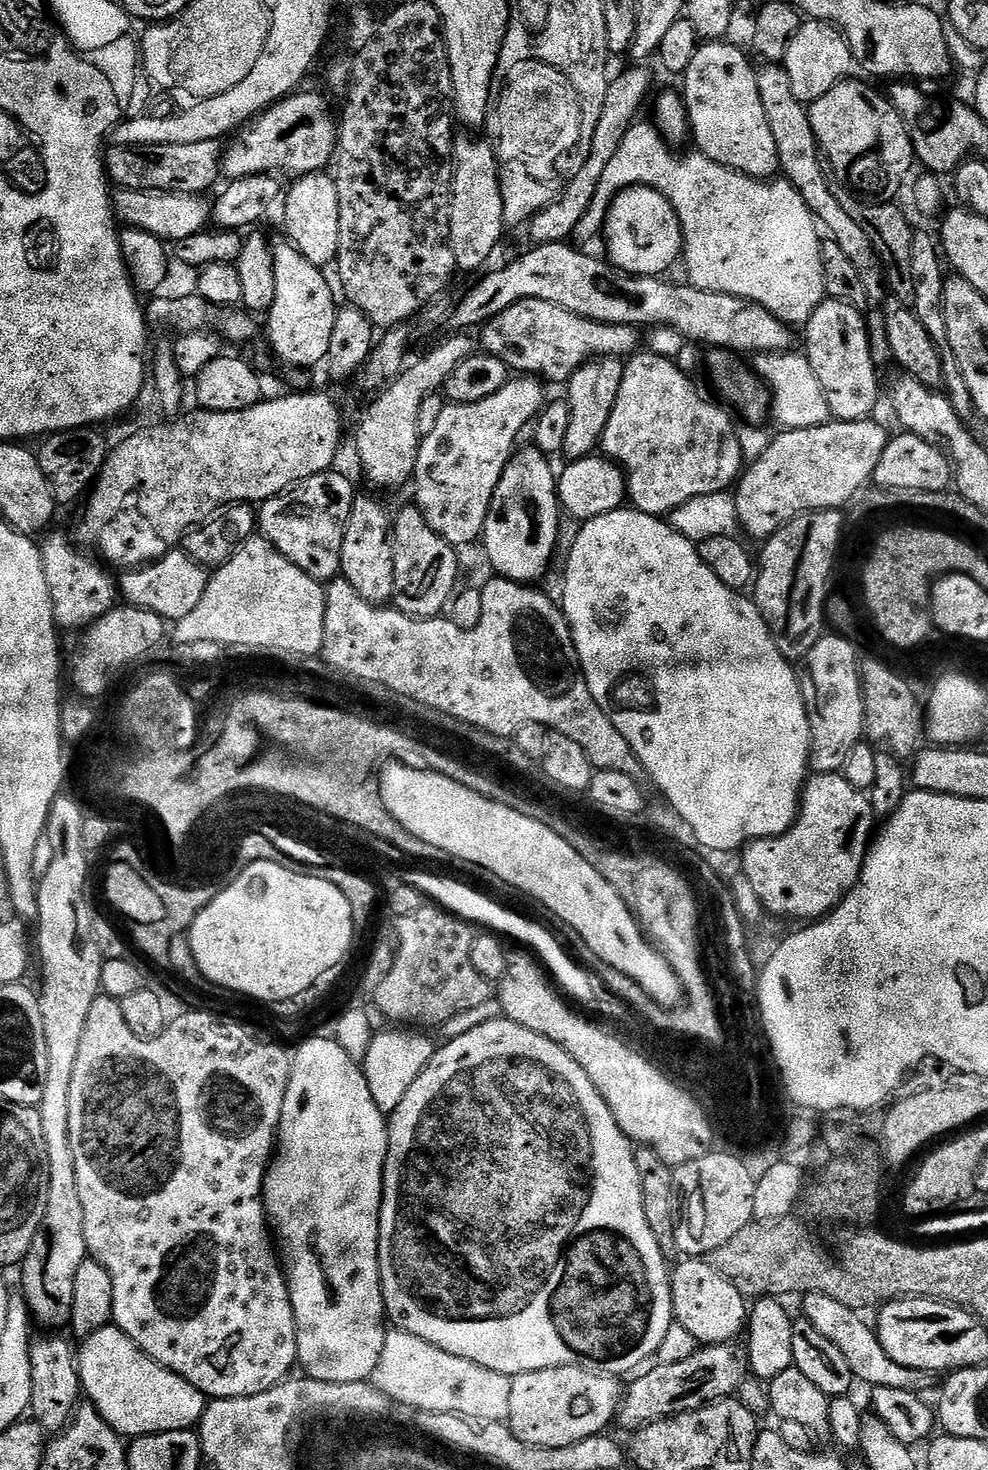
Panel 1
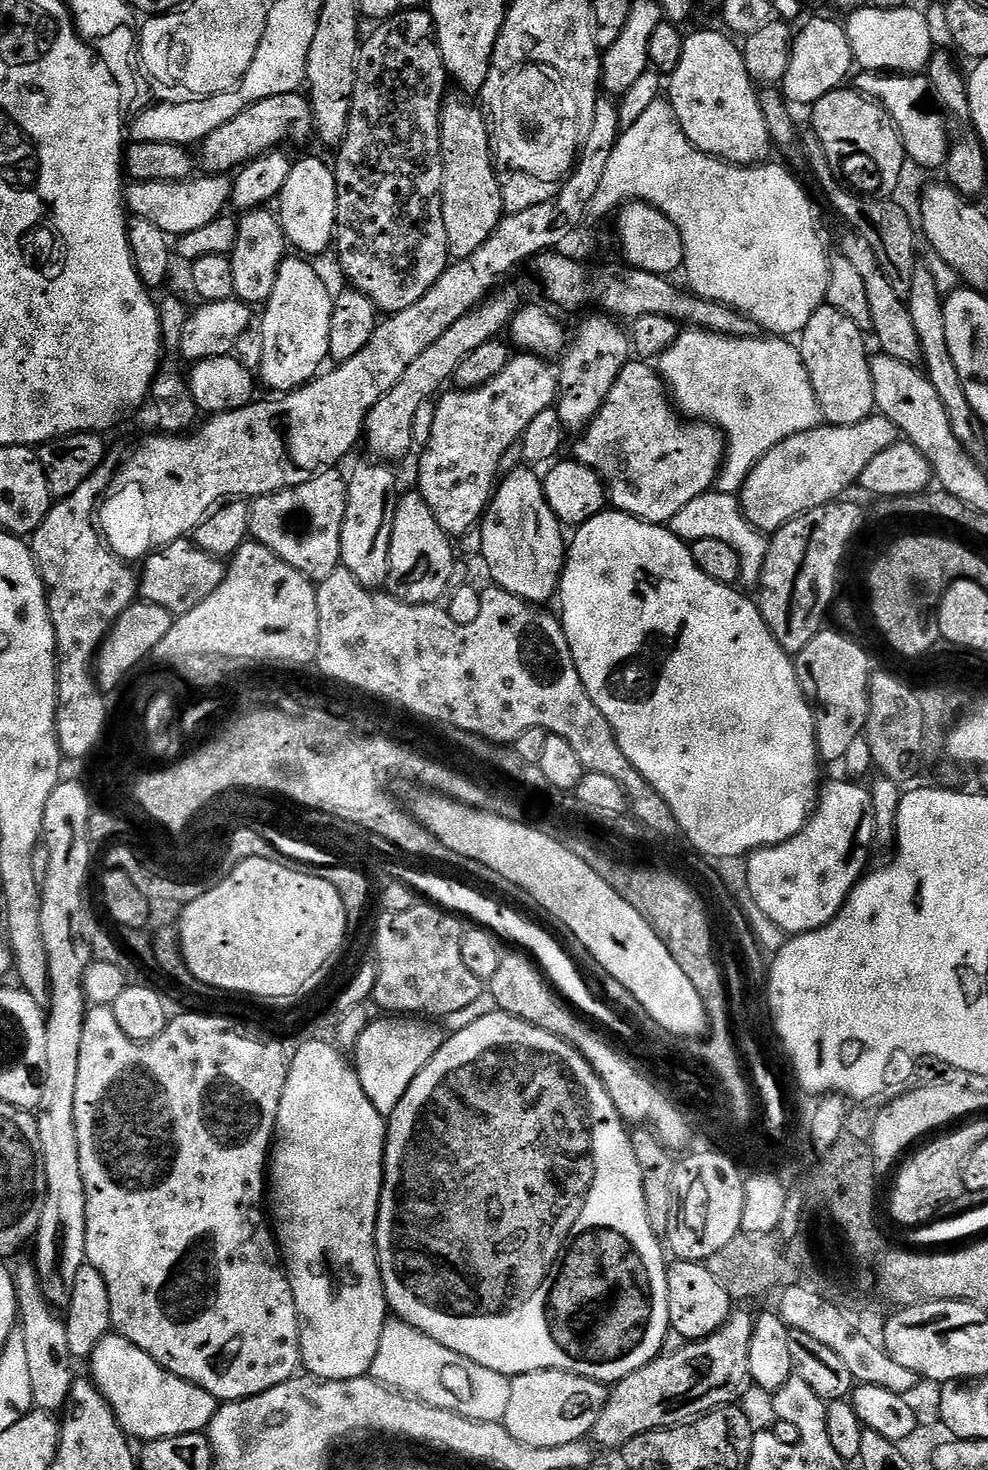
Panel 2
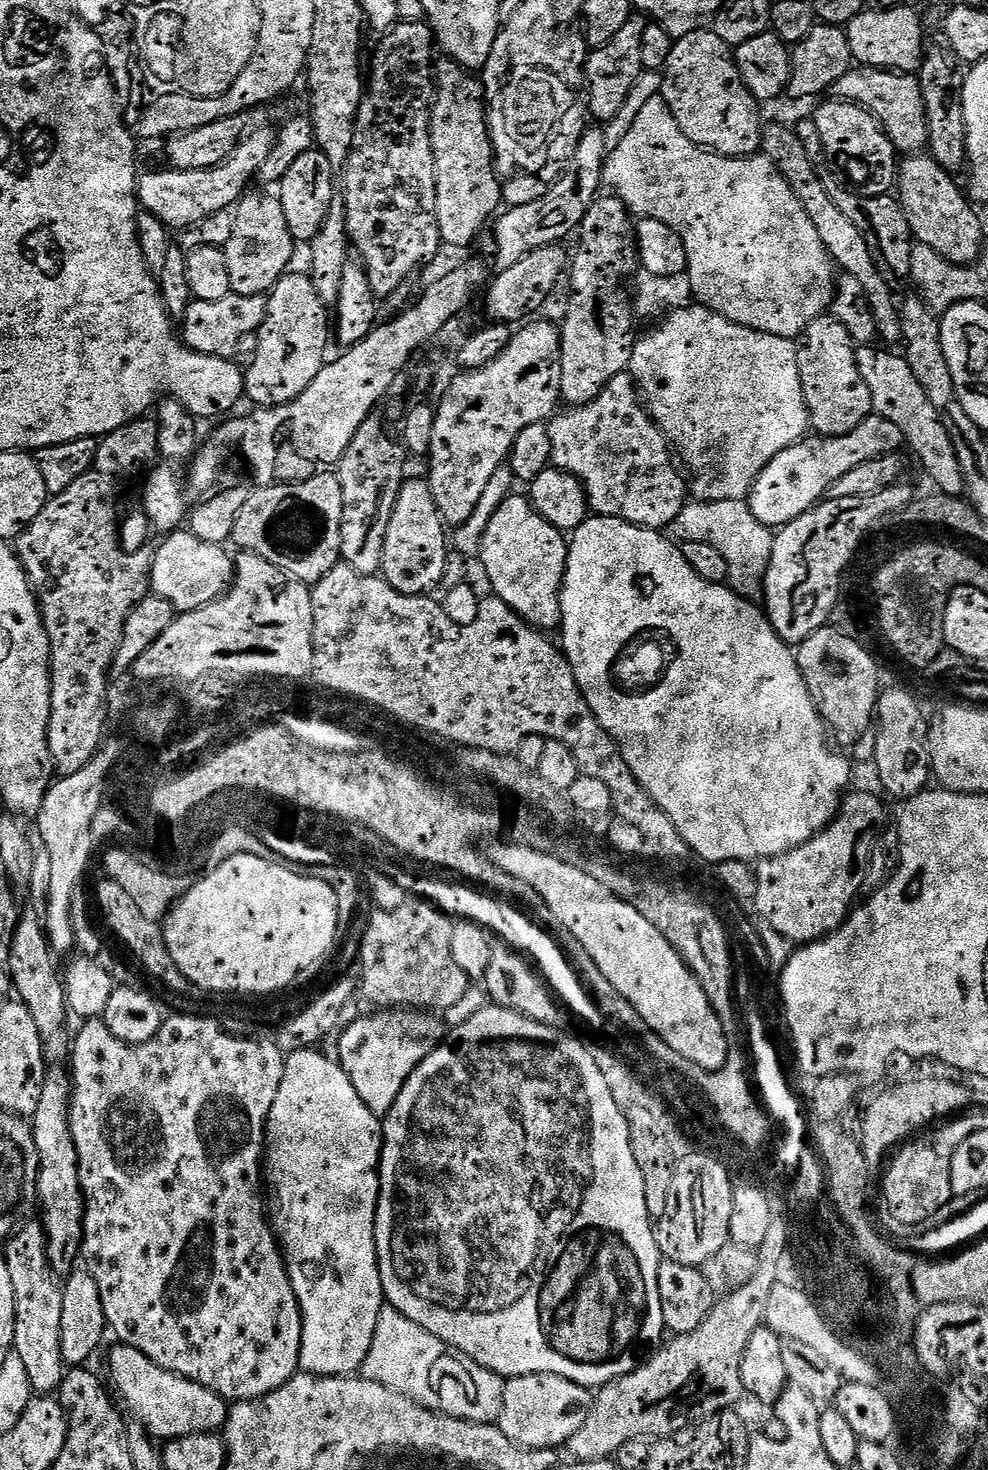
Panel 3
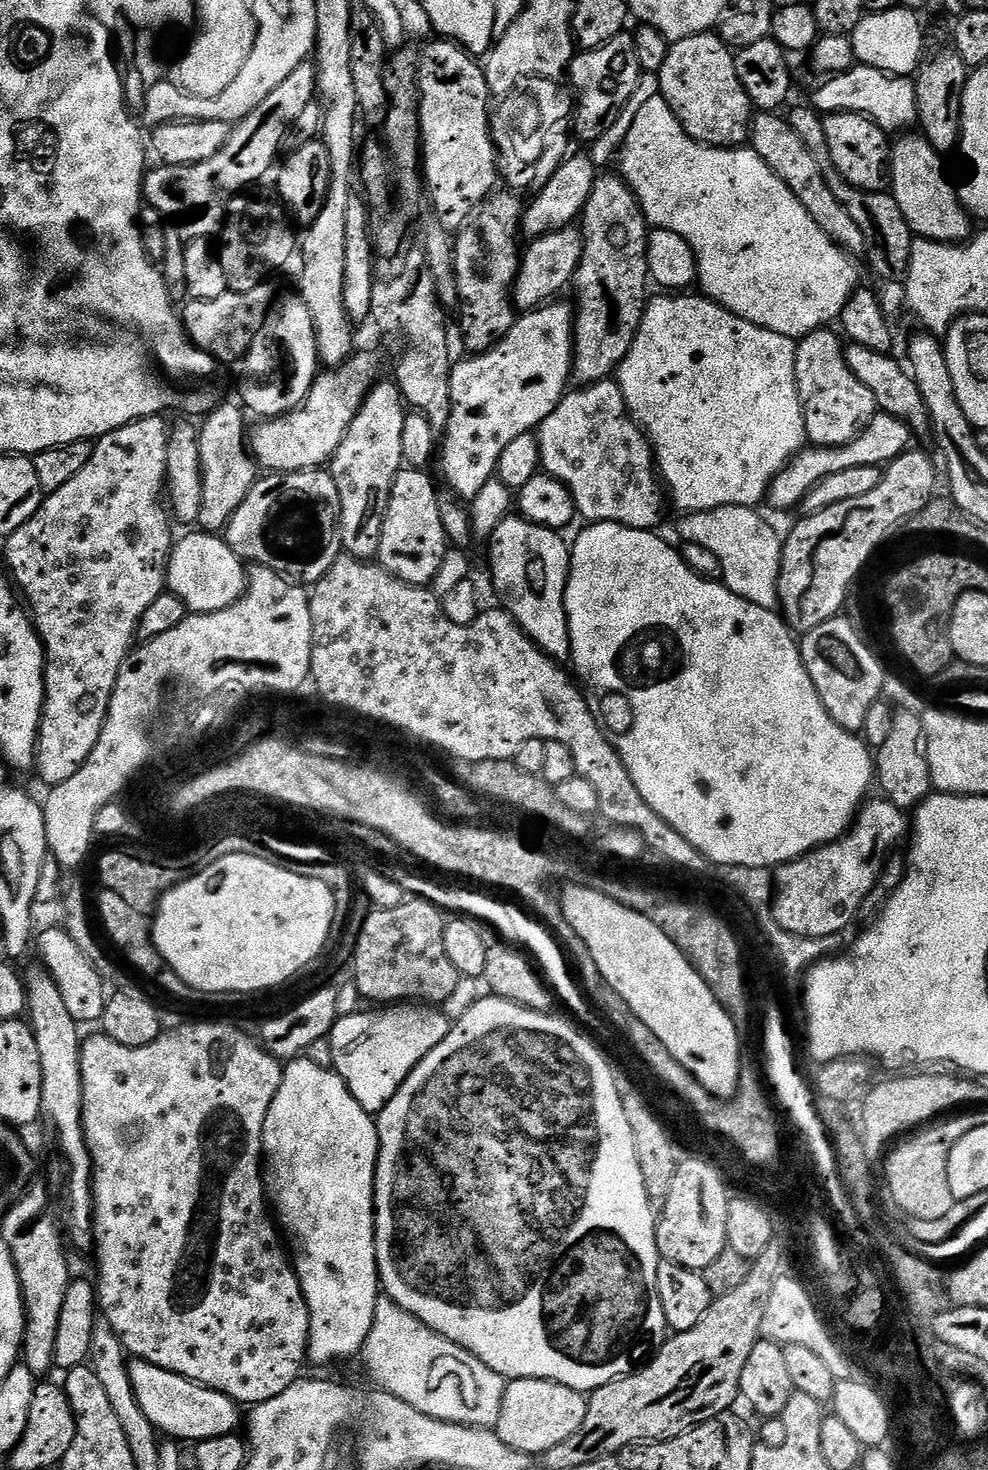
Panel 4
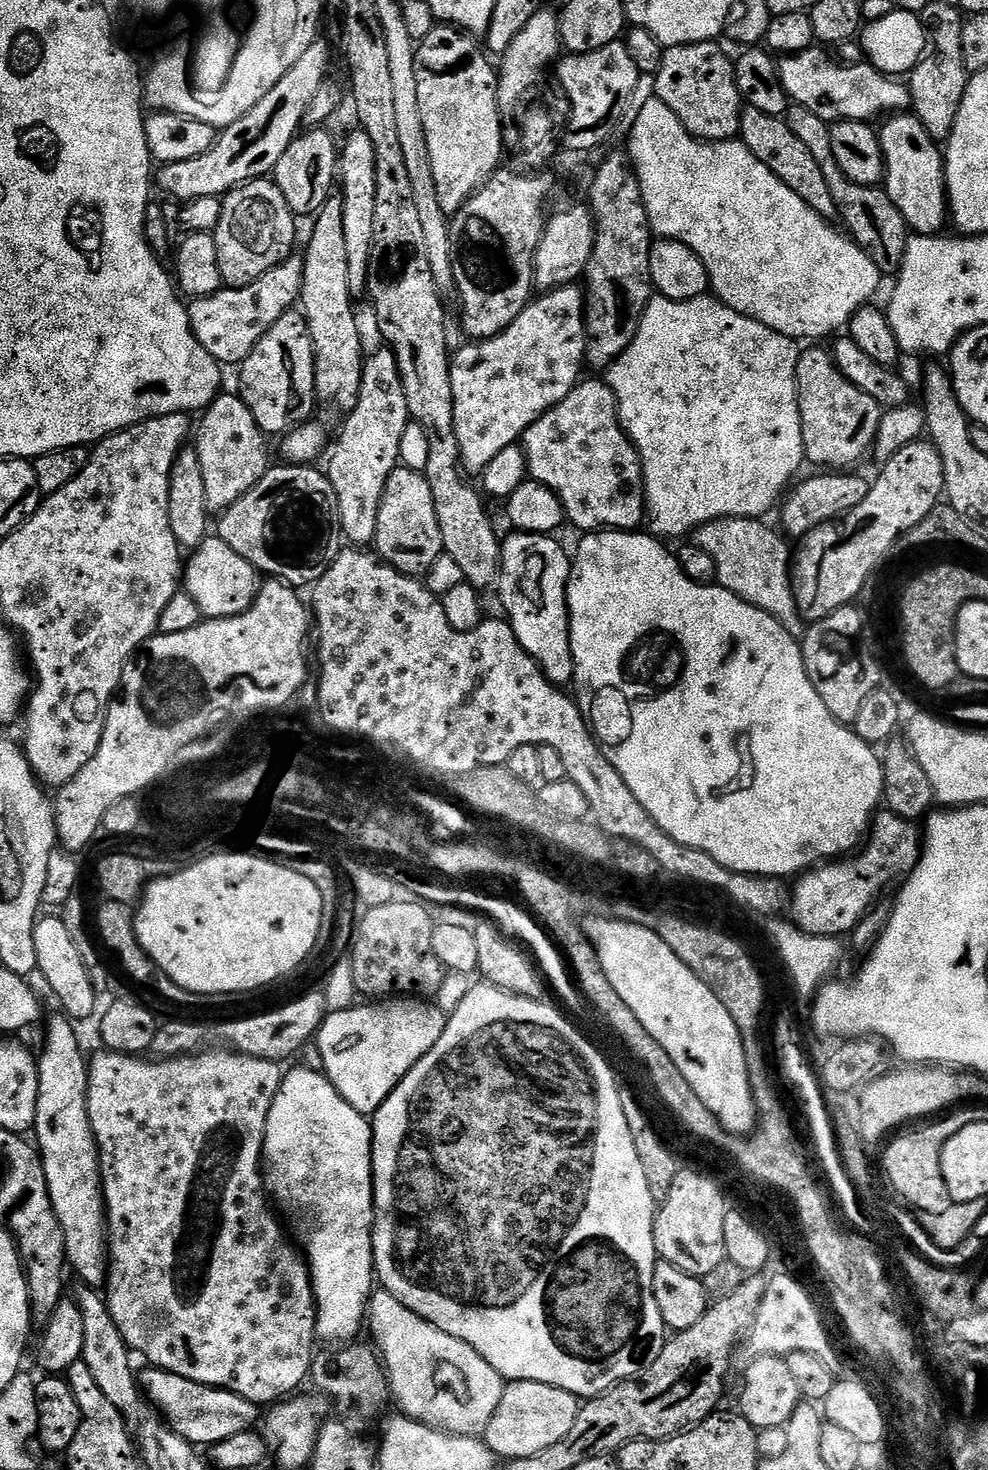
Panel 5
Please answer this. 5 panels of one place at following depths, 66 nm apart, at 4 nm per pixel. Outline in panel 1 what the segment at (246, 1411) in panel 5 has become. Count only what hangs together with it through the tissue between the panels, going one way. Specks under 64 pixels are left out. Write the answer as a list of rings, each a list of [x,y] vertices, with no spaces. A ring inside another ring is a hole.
[[[109,1326],[90,1334],[78,1348],[80,1387],[102,1418],[125,1438],[155,1432],[192,1430],[204,1413],[206,1397],[177,1372],[154,1362],[122,1329]]]

